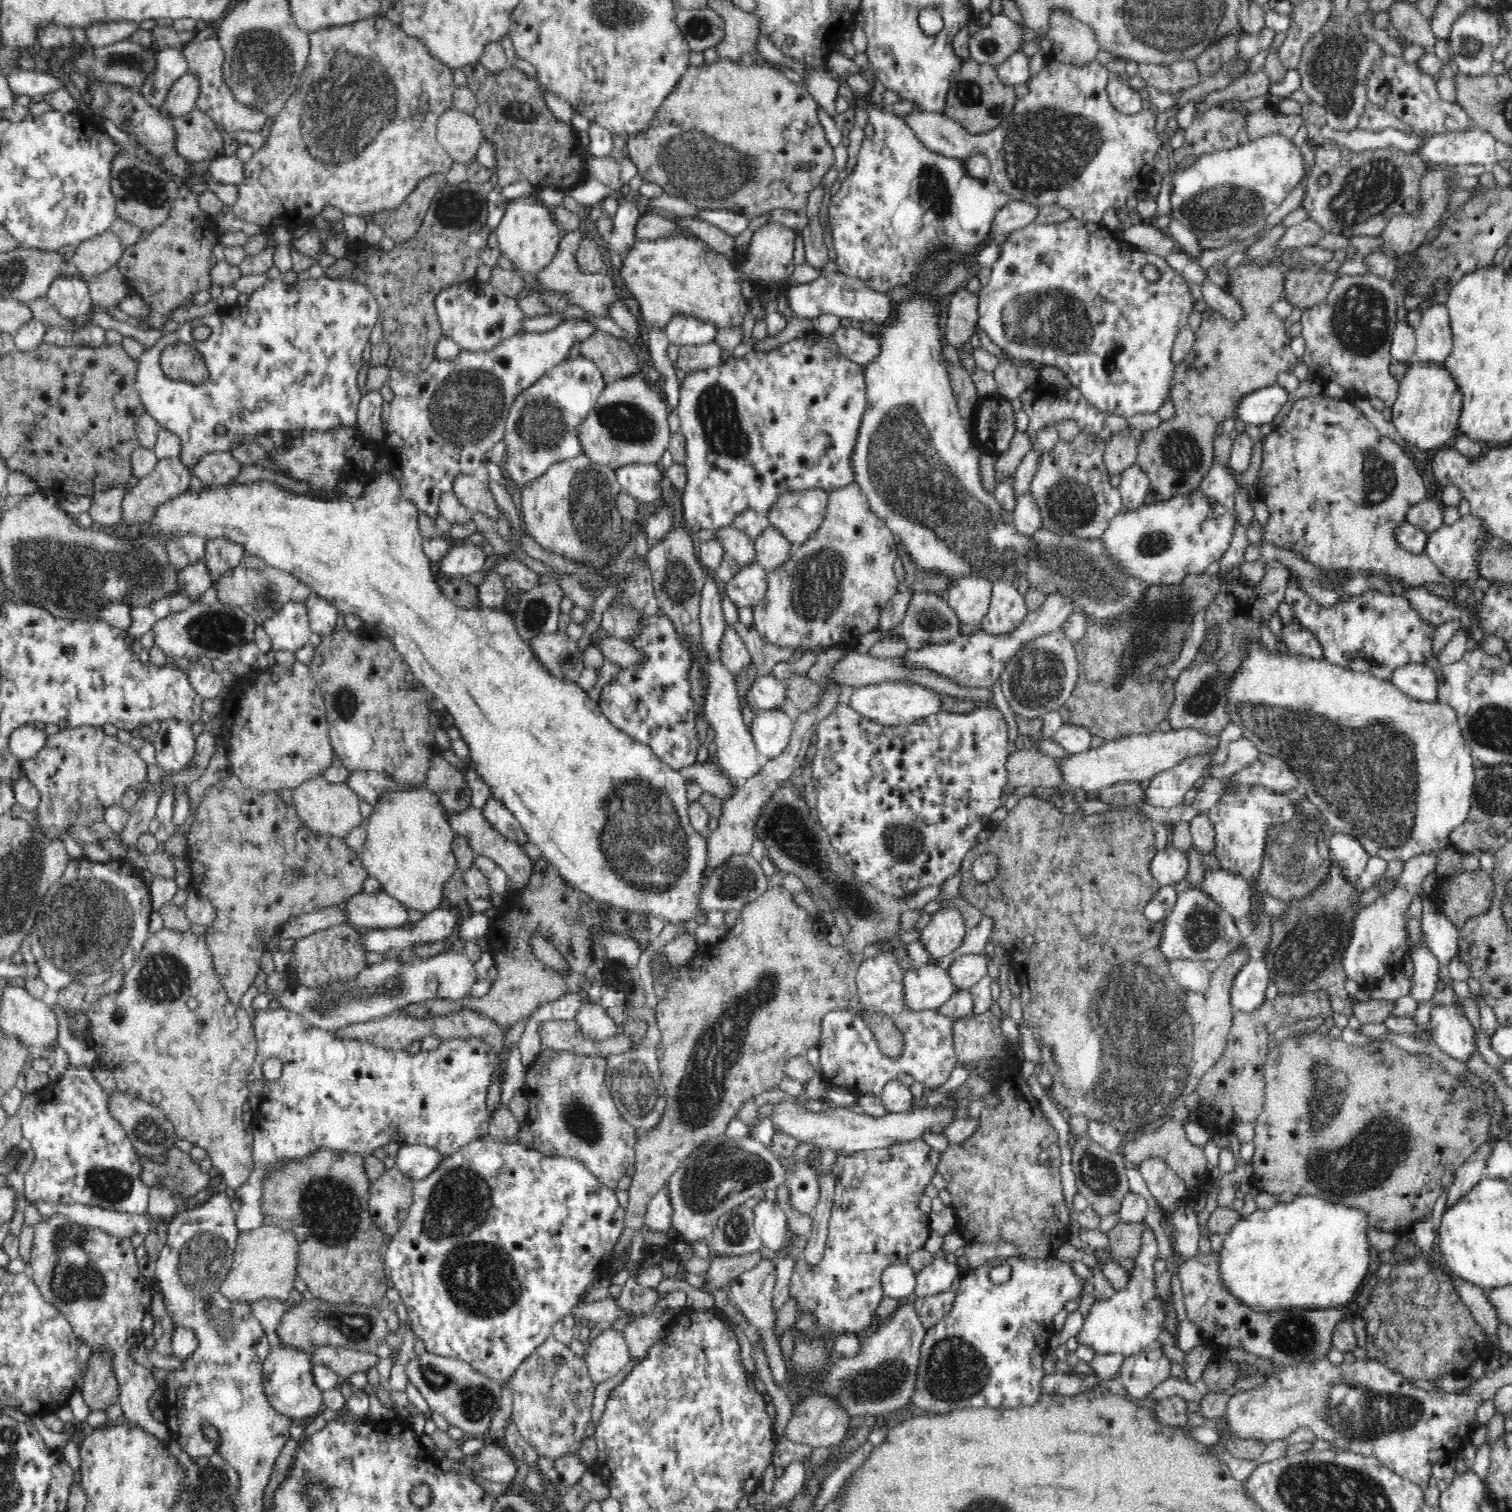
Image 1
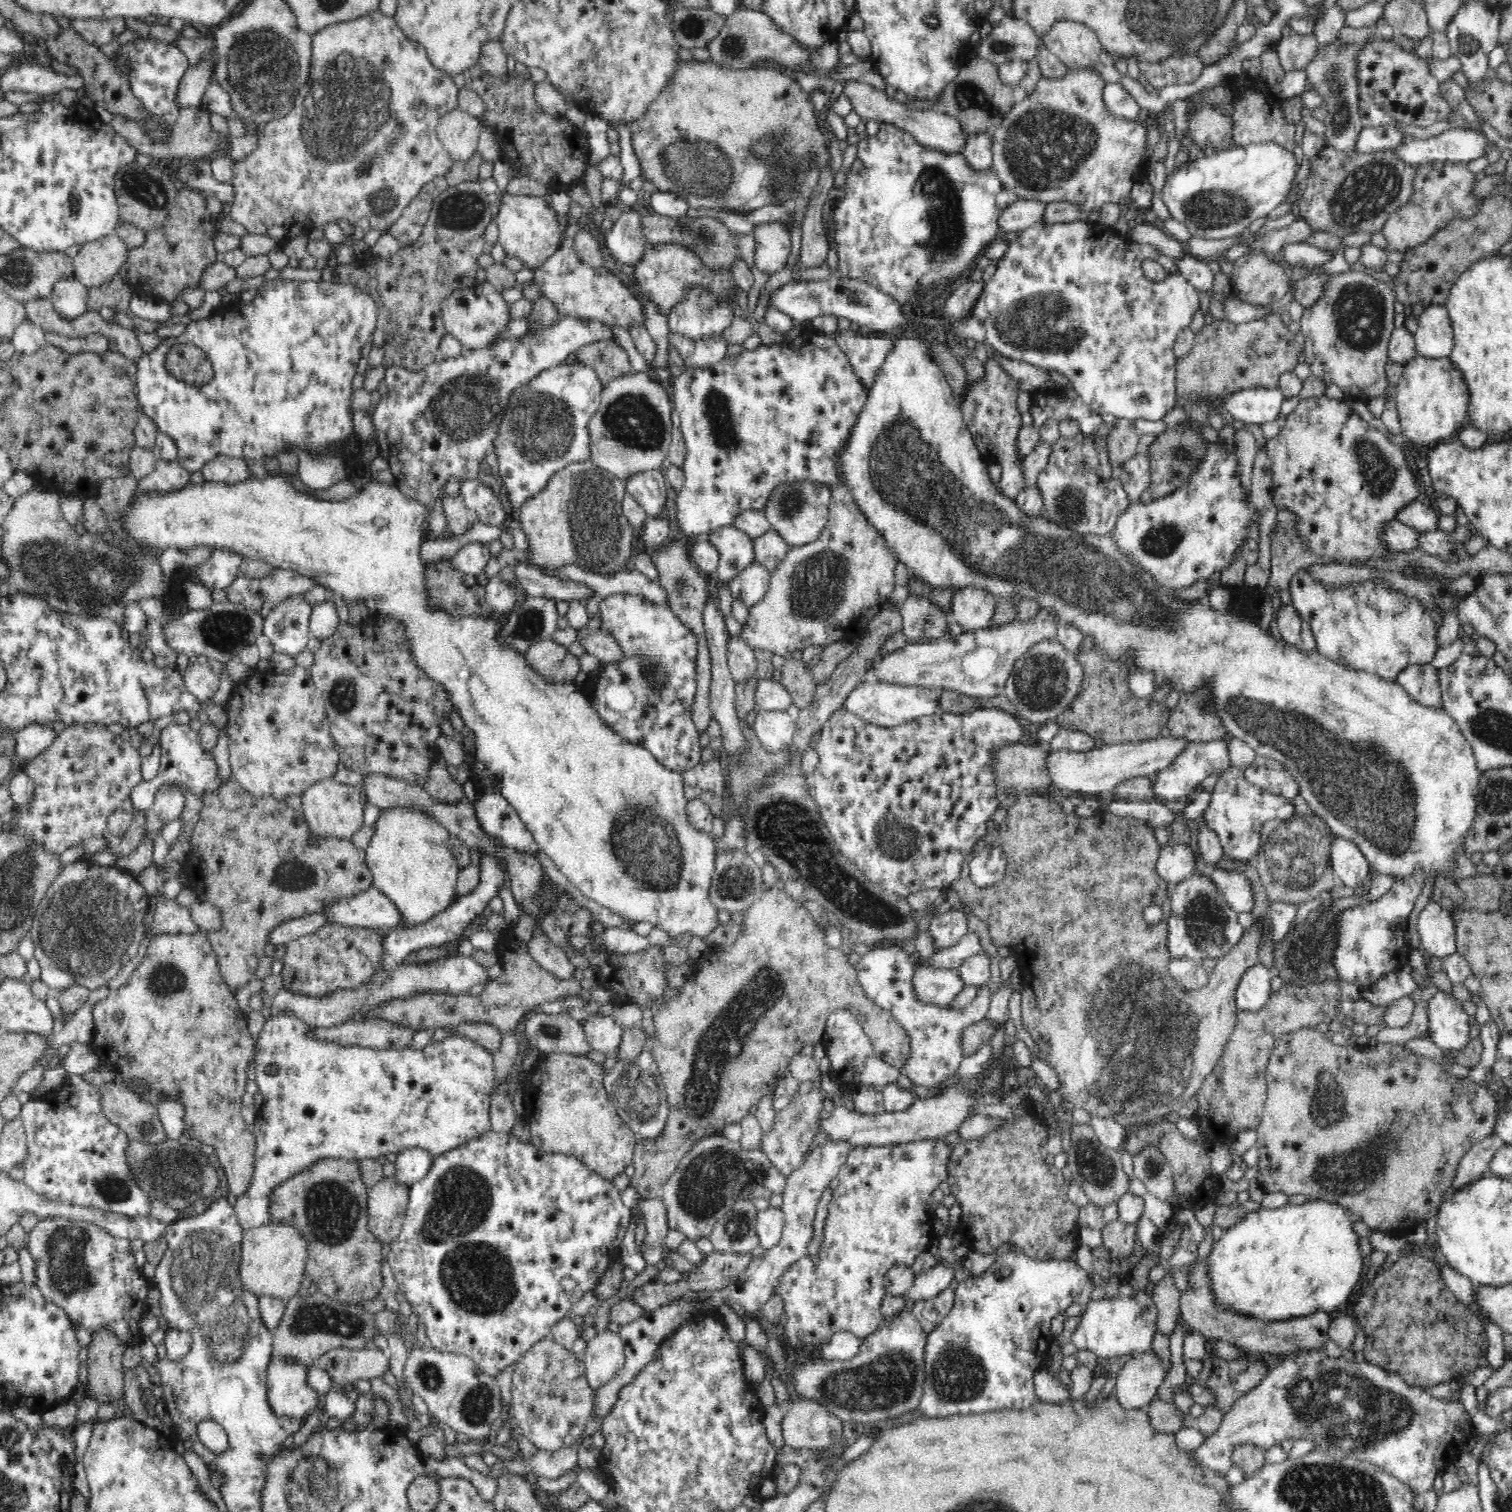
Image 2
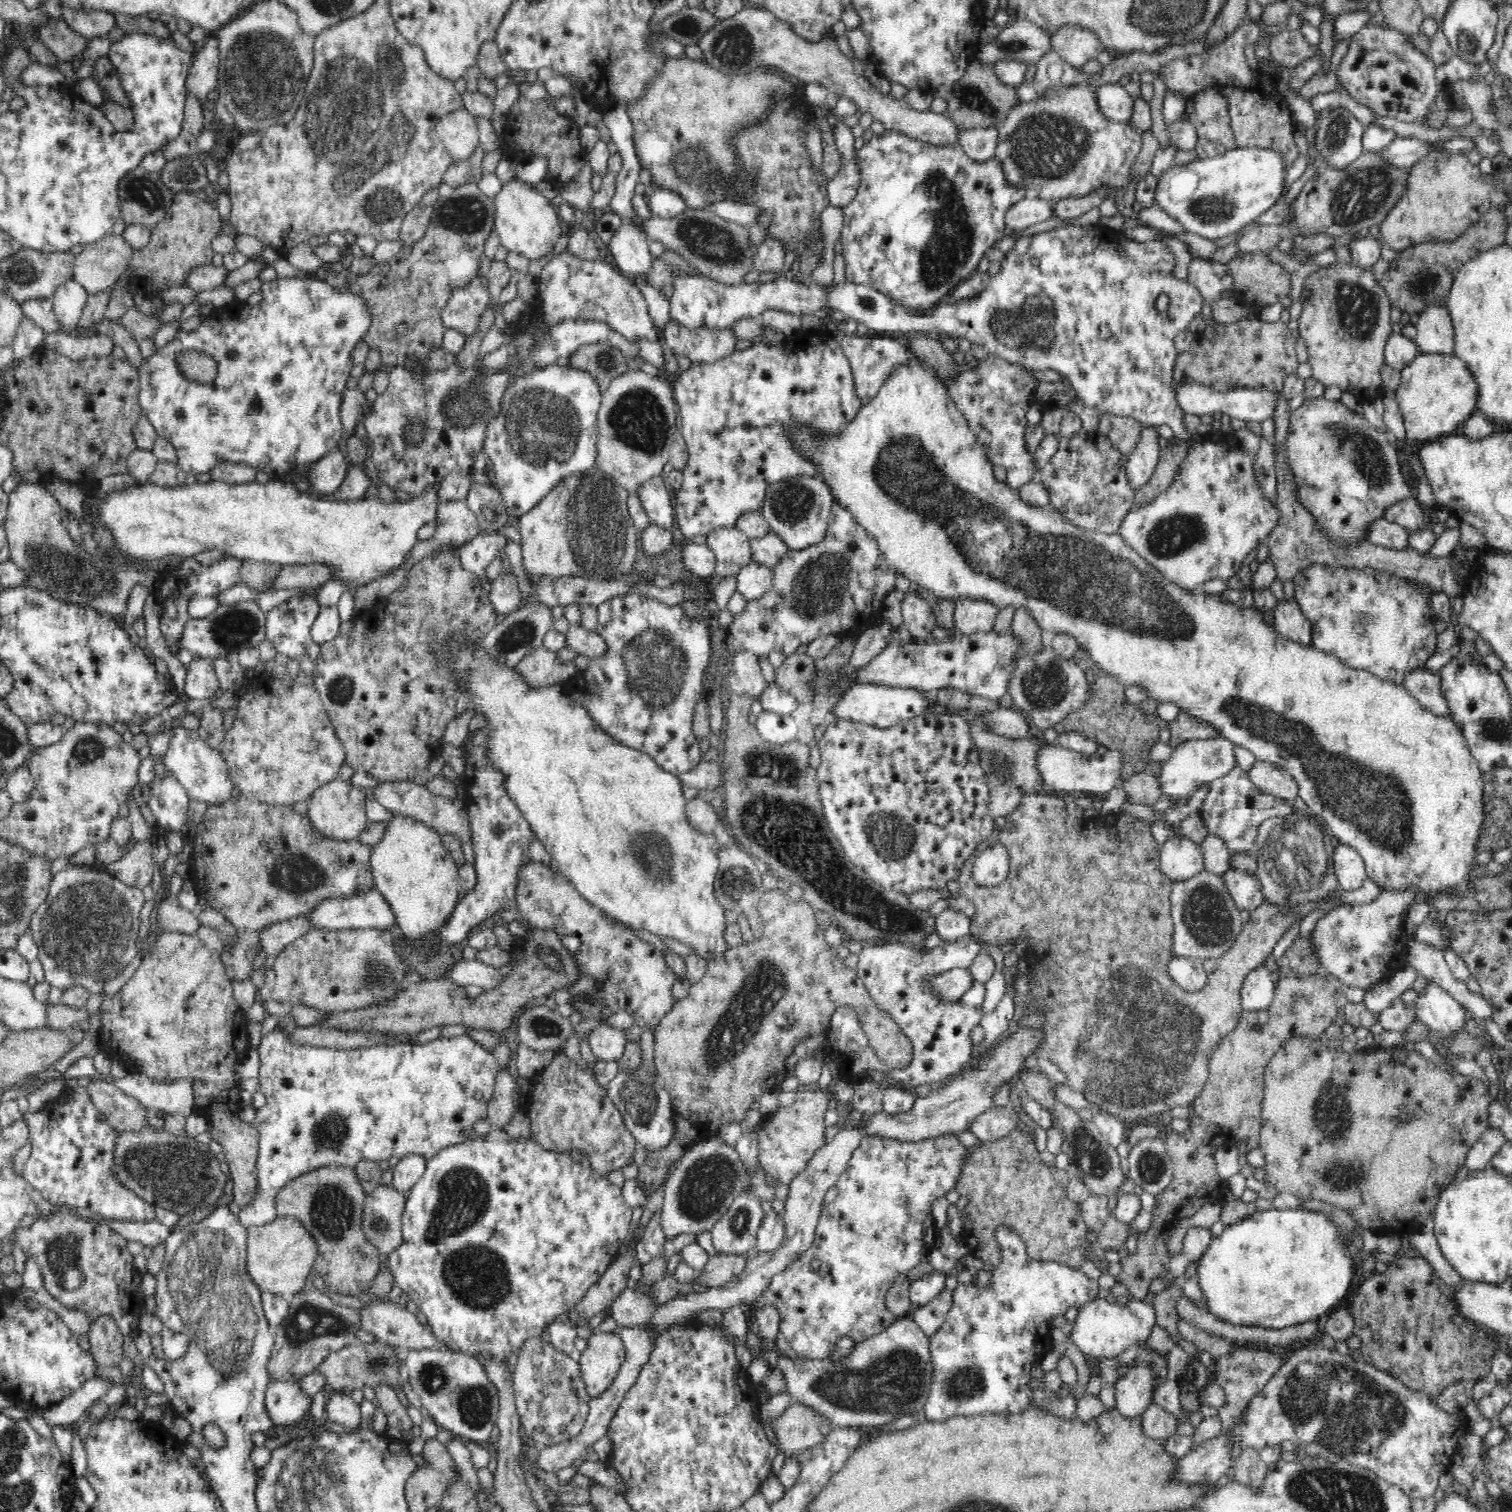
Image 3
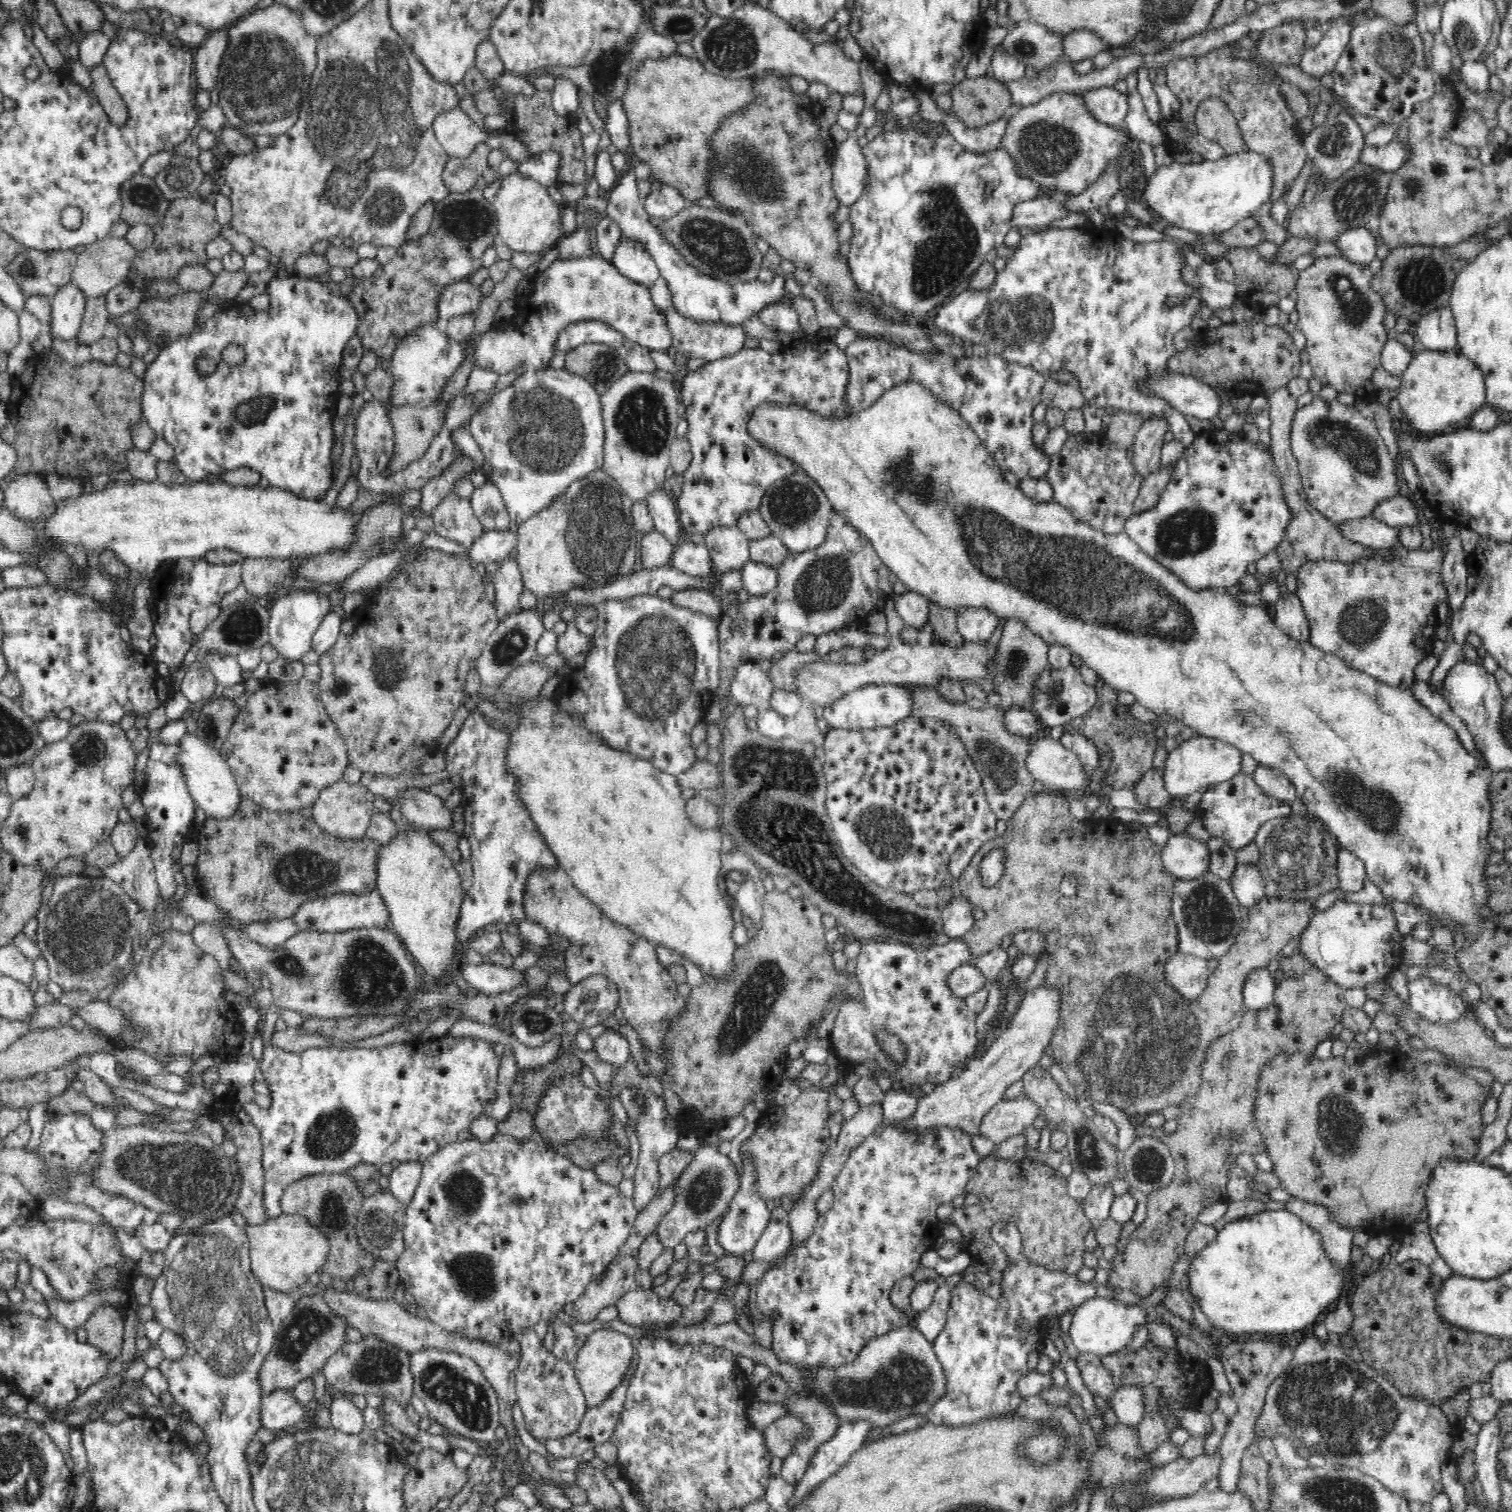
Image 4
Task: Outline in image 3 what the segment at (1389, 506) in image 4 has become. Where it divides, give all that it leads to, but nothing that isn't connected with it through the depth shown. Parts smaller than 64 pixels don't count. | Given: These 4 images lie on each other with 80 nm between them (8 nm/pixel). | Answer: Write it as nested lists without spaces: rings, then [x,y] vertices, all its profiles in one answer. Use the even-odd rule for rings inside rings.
[[[1409,498],[1402,500],[1401,503],[1394,504],[1390,510],[1386,510],[1385,520],[1394,522],[1406,527],[1410,531],[1418,529],[1432,528],[1433,523],[1428,525],[1430,511],[1425,509],[1418,499]]]

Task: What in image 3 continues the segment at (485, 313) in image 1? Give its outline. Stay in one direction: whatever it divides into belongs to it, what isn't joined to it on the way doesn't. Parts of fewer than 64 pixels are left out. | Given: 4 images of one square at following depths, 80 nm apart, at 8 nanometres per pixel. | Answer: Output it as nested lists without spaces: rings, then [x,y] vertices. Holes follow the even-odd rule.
[[[477,281],[452,293],[442,312],[443,325],[459,332],[463,338],[474,338],[480,332],[482,314],[496,306],[492,288]]]

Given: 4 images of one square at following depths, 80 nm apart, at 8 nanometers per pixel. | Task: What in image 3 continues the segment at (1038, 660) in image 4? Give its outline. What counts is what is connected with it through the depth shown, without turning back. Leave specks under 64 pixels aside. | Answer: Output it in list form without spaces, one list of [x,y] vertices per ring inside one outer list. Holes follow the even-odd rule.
[[[1024,606],[1016,608],[1011,628],[1016,633],[1016,637],[1022,639],[1022,648],[1018,652],[1018,658],[1044,647],[1041,638],[1042,630],[1030,609],[1026,609]]]

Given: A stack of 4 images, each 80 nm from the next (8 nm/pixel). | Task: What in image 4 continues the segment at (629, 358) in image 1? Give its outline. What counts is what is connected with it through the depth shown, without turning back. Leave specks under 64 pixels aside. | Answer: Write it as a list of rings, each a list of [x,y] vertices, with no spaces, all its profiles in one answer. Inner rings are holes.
[[[586,343],[568,352],[565,367],[569,372],[586,377],[600,394],[629,370],[615,345],[600,343]]]

